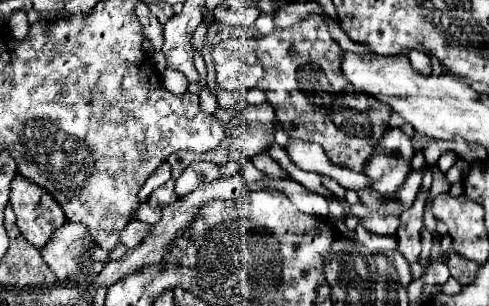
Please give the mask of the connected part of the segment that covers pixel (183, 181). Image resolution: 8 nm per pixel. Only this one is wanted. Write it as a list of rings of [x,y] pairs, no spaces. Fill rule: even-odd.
[[[205,161],[191,163],[183,171],[183,175],[175,181],[175,193],[177,193],[177,197],[183,197],[183,195],[191,193],[193,189],[197,189],[199,185],[211,183],[213,179],[219,179],[219,177],[221,177],[221,171],[215,163],[205,163]]]

